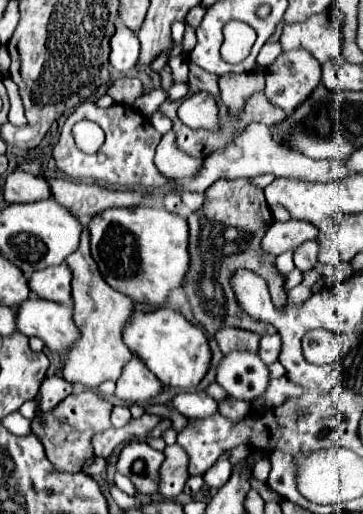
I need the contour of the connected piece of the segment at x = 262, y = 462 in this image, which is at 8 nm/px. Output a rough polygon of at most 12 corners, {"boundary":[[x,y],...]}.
{"boundary":[[259,458],[253,466],[253,476],[267,482],[271,470],[267,458]]}

